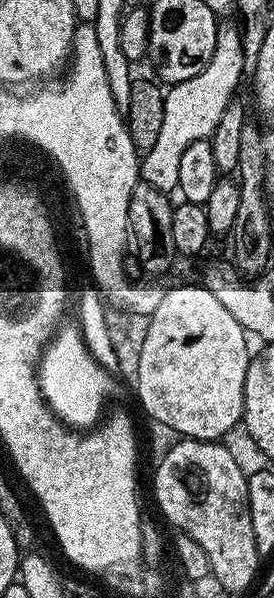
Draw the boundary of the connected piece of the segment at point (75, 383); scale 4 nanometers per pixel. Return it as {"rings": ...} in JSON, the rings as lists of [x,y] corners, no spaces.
{"rings":[[[62,324],[45,349],[38,365],[38,381],[49,408],[70,428],[87,431],[94,428],[106,412],[105,401],[113,391],[113,377],[92,356],[80,326],[69,324]]]}

